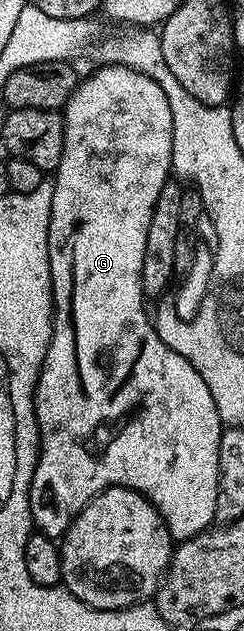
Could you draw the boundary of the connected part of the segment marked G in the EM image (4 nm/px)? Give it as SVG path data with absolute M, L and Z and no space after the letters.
M103 64L96 74L82 79L78 89L67 101L61 113L65 126L65 145L61 164L53 171L53 208L49 220L47 243L49 244L49 268L51 269L51 301L53 317L51 320L51 339L47 350L43 351L43 366L39 369L39 378L35 381L33 393L35 405L35 424L39 429L39 459L35 461L35 471L29 492L31 520L34 529L48 538L62 539L71 522L93 500L95 494L107 486L129 486L146 496L154 506L158 506L159 515L167 524L167 531L172 539L193 538L206 531L215 522L215 505L219 495L219 435L221 423L219 413L213 404L201 372L185 360L173 348L169 348L159 338L154 328L149 310L145 305L143 285L141 284L141 264L145 264L145 238L149 236L149 222L153 220L153 208L161 190L169 180L171 169L171 145L173 144L173 122L169 112L169 102L163 90L152 78L138 74L127 66Z

